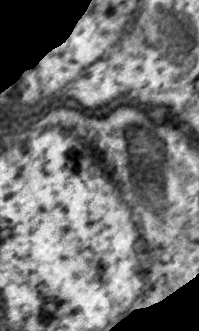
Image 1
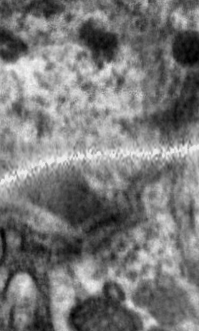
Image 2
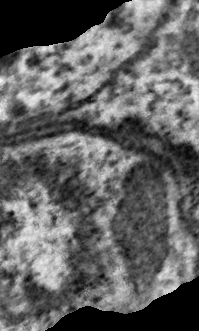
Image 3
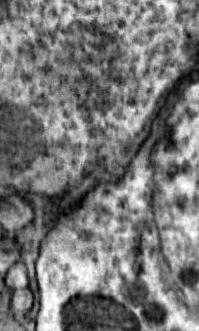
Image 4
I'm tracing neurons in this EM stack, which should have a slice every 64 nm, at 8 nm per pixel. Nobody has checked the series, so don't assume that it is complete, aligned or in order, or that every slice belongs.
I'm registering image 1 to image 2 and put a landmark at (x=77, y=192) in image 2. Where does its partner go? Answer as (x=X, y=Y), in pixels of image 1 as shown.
(x=137, y=169)

